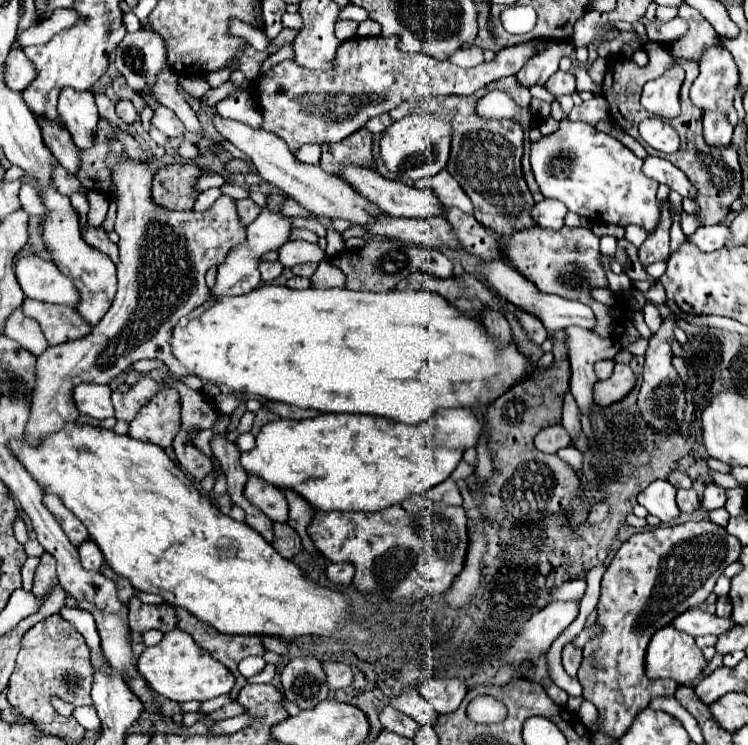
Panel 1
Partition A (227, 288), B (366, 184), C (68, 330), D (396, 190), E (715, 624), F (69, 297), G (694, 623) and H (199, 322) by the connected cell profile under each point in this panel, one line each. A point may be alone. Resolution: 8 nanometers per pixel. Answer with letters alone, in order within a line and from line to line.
A
B D
C
E G
F
H

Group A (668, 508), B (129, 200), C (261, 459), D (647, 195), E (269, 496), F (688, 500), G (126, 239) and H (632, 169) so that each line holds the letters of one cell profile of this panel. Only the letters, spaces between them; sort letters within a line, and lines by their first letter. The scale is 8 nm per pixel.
A
B G
C
D H
E
F

